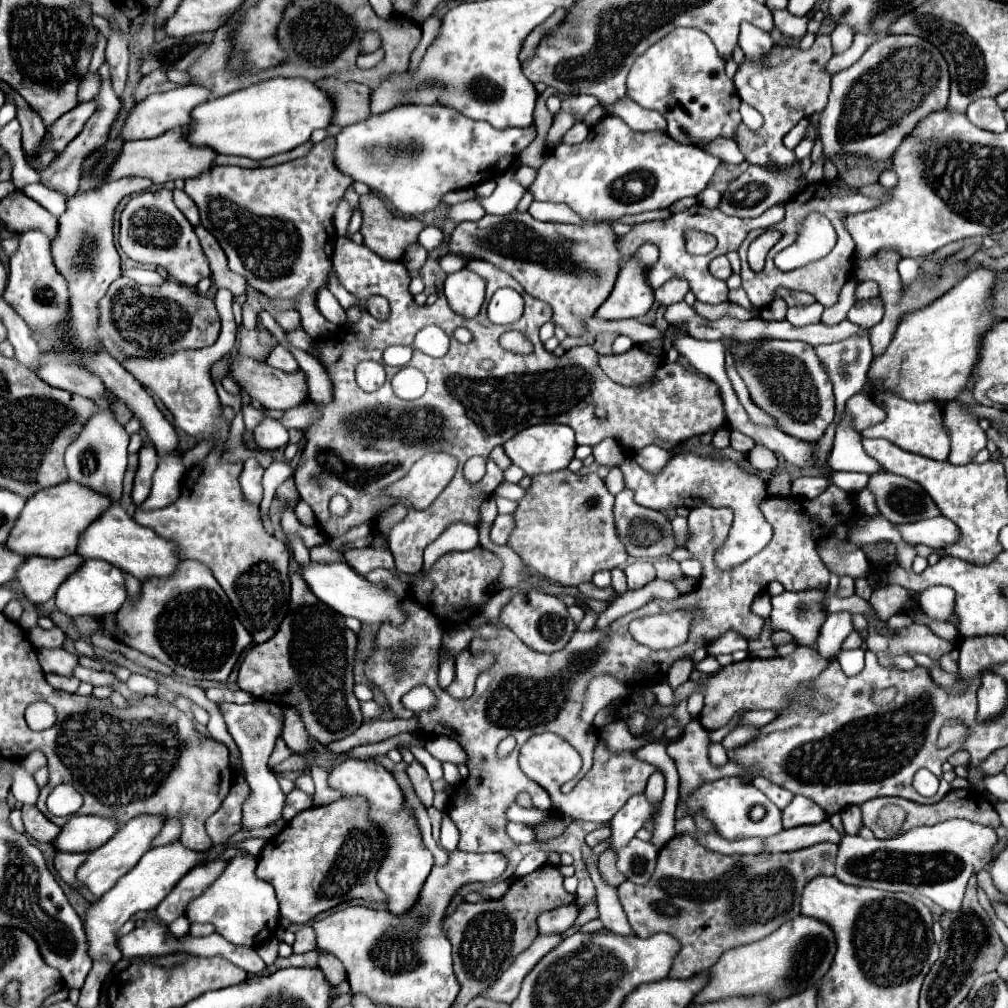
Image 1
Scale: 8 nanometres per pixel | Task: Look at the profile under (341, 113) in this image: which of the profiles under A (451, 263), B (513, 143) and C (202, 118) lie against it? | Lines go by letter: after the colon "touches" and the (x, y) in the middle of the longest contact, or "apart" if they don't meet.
A: apart
B: touches (356, 121)
C: touches (329, 98)

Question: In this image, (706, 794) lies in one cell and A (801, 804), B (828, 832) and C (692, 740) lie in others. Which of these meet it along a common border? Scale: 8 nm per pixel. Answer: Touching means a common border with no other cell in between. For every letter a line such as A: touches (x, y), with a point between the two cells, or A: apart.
A: touches (781, 820)
B: touches (774, 834)
C: touches (707, 783)

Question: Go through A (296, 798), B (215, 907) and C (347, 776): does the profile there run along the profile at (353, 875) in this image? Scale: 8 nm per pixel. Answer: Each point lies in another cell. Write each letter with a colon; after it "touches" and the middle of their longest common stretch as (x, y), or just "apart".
A: touches (300, 811)
B: touches (270, 885)
C: touches (382, 839)

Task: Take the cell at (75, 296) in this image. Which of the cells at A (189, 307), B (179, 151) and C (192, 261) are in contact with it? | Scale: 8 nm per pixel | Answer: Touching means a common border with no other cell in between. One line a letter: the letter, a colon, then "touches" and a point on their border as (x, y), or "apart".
A: touches (99, 311)
B: touches (130, 176)
C: touches (139, 192)

